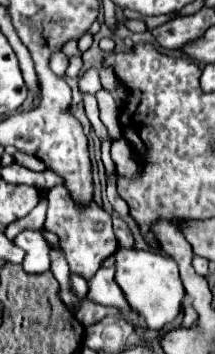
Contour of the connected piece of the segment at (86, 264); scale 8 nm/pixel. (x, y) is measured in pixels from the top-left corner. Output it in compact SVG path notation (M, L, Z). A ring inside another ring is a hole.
M55 186L53 192L49 192L49 222L45 222L45 226L59 236L59 244L67 256L71 274L81 274L85 280L91 280L101 262L113 256L119 248L113 234L111 216L95 202L91 202L91 206L79 208L65 186Z

